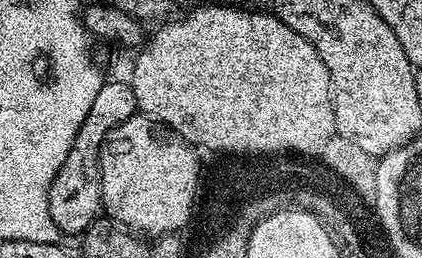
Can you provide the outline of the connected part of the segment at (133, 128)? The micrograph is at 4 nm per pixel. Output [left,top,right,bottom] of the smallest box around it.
[101,114,203,238]

